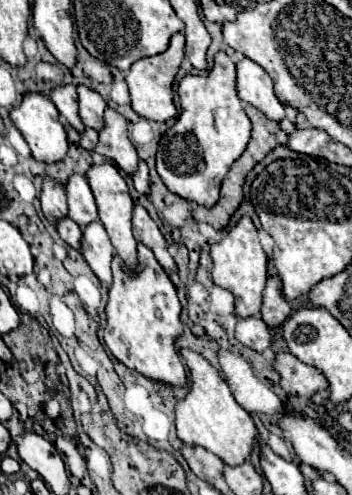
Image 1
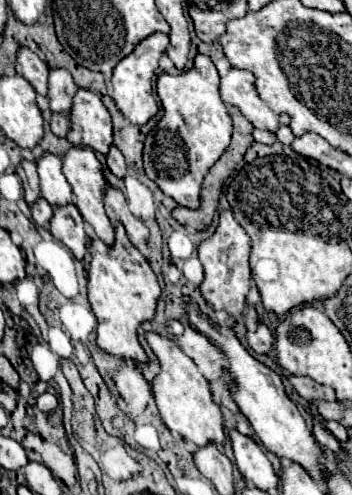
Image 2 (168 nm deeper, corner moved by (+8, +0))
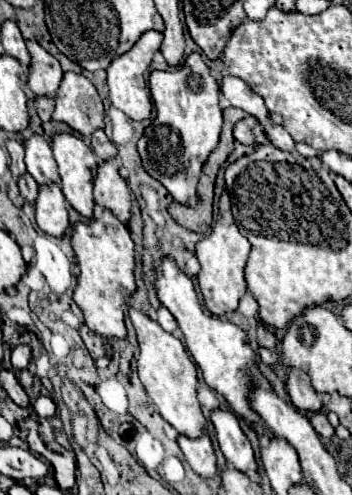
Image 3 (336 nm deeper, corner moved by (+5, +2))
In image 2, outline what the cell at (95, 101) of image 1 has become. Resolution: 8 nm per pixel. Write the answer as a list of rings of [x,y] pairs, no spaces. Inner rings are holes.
[[[48,67],[48,101],[52,111],[68,113],[76,89],[78,87],[68,71],[62,67]]]

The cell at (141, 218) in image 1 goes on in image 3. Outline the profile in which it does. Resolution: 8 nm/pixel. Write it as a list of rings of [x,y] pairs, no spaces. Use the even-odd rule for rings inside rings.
[[[119,159],[103,161],[97,167],[95,175],[95,203],[103,209],[109,209],[119,221],[129,225],[133,195],[129,185],[119,175]]]

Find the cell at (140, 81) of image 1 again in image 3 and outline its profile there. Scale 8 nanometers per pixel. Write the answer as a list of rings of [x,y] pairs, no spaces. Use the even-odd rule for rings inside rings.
[[[145,31],[141,35],[141,39],[123,55],[115,57],[113,63],[107,67],[107,85],[109,85],[109,99],[113,103],[113,107],[121,109],[127,117],[131,117],[133,121],[145,121],[151,115],[153,103],[149,97],[149,89],[145,83],[145,71],[151,65],[153,55],[159,51],[163,43],[163,35],[159,31]]]

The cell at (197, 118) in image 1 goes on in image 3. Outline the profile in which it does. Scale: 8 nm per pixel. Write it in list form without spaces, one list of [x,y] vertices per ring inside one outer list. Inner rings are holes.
[[[191,53],[177,71],[151,71],[149,89],[157,107],[157,117],[147,131],[147,139],[143,135],[137,143],[143,167],[171,193],[177,203],[193,207],[197,205],[197,181],[201,169],[211,151],[217,147],[221,135],[221,89],[199,53]]]

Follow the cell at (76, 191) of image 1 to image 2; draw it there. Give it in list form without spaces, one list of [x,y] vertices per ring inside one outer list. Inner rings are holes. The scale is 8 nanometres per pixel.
[[[44,153],[40,159],[36,159],[38,179],[40,179],[40,193],[50,205],[66,205],[72,203],[72,189],[62,173],[62,159]]]

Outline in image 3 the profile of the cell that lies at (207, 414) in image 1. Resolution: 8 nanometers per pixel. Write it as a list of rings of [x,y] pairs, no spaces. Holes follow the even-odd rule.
[[[129,307],[129,317],[137,331],[141,355],[137,359],[139,379],[143,381],[147,395],[151,397],[153,405],[161,413],[165,421],[169,421],[181,435],[187,437],[201,437],[207,433],[207,417],[201,411],[201,403],[197,399],[197,365],[189,357],[185,345],[167,333],[157,321],[149,319],[145,313]]]

